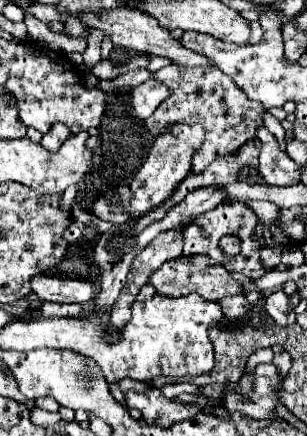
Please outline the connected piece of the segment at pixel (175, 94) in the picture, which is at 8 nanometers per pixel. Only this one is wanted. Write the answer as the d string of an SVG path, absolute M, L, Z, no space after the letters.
M167 65L153 73L153 79L161 85L169 87L169 97L157 107L157 111L143 121L143 127L153 135L165 133L175 123L199 123L205 129L203 145L193 153L191 171L199 175L207 169L217 157L235 155L249 139L255 137L255 131L263 125L263 107L255 101L249 101L241 89L219 71L215 65L199 65L199 67L179 67Z

